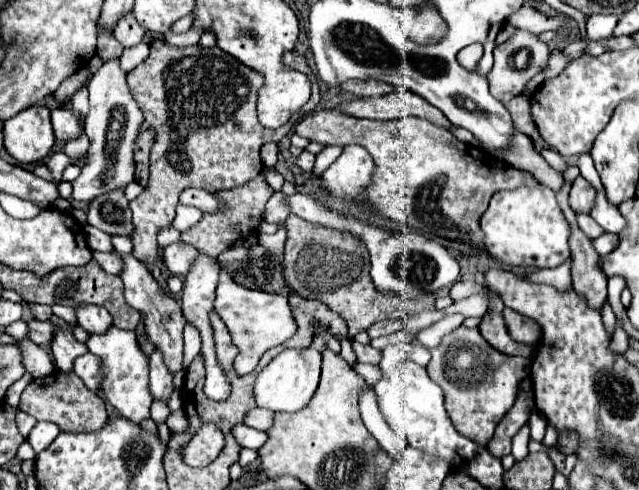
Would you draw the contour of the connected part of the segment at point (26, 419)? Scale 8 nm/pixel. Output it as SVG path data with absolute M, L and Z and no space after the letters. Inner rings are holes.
M20 410L20 412L18 412L18 416L16 416L16 424L18 424L20 434L26 438L26 436L30 434L30 430L34 428L36 420L34 420L30 414L22 414L22 410Z

